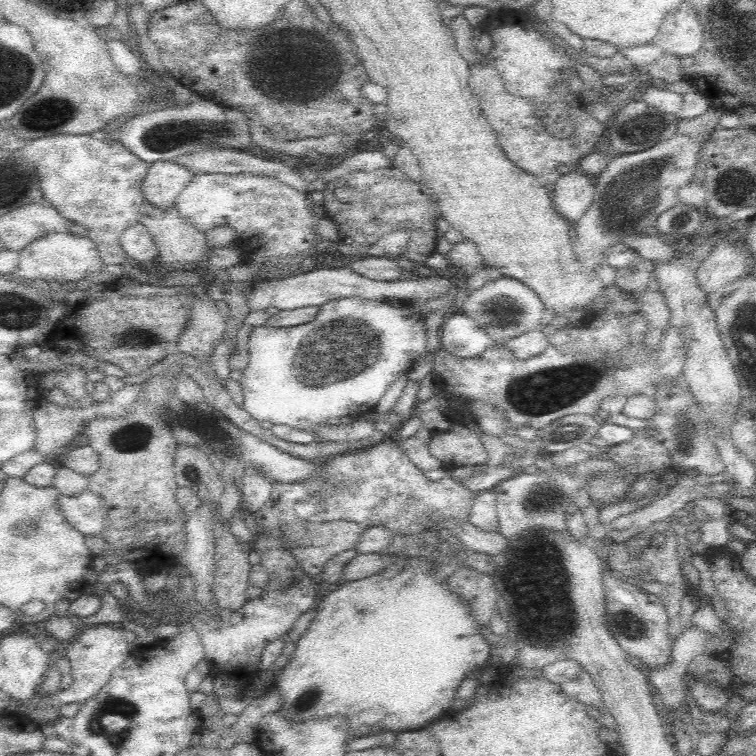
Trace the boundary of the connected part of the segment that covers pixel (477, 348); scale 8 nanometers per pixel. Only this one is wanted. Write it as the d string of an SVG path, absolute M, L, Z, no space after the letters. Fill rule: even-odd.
M450 314L440 326L440 346L459 358L475 358L494 345L494 339L466 314Z

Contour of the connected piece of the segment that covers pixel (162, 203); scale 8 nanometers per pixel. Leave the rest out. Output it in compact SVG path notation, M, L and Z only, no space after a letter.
M159 160L150 163L142 184L145 203L158 210L175 208L178 195L194 175L194 171L176 161Z

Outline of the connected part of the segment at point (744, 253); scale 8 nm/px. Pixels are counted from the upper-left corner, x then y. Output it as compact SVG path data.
M720 238L711 248L711 253L699 263L697 270L697 282L706 291L706 298L712 292L746 276L748 268L753 266L749 258L750 252L745 241L732 244Z

